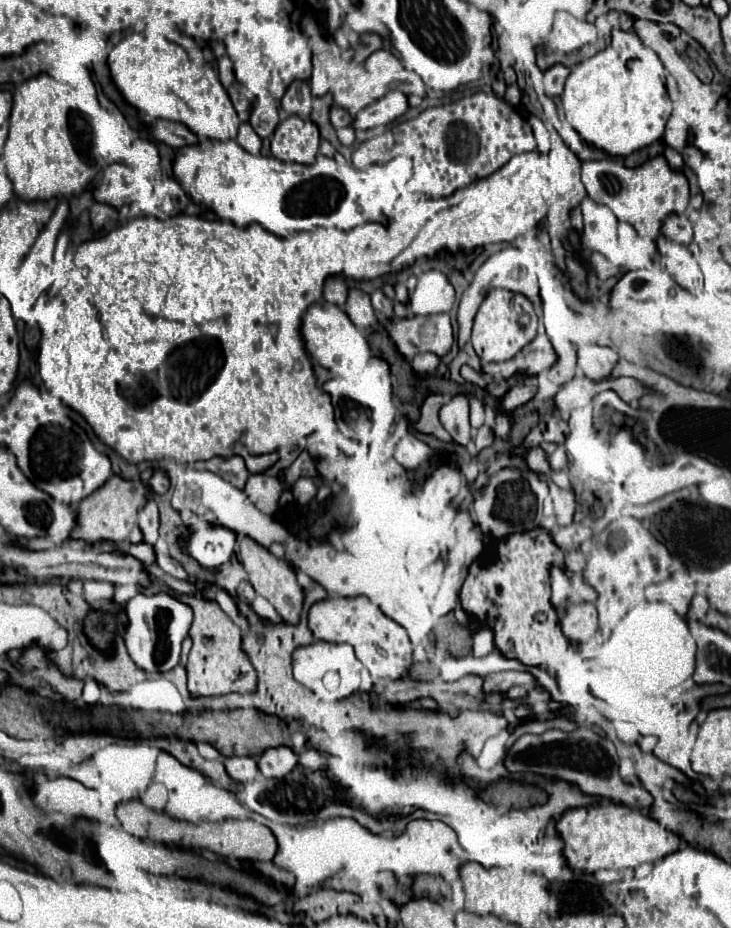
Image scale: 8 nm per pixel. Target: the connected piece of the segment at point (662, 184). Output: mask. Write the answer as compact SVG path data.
M662 155L648 159L634 169L624 167L620 161L582 163L582 181L590 199L600 205L606 205L608 209L612 209L618 221L630 223L638 233L648 237L658 237L664 219L674 213L684 215L690 203L690 185L686 175L682 171L672 169Z

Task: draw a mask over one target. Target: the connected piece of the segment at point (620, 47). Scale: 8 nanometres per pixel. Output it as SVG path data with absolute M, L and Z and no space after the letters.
M614 29L612 43L594 57L578 63L562 93L566 121L580 137L608 155L630 155L664 135L666 121L672 113L672 101L666 93L666 71L658 55L642 45L628 31Z

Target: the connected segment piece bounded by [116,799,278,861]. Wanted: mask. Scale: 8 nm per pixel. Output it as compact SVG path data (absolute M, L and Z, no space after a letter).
M126 801L116 807L116 817L120 819L122 827L136 837L152 839L152 841L162 841L162 843L174 843L174 845L186 845L186 847L204 847L210 849L222 857L228 859L242 859L242 861L272 861L276 851L278 851L278 841L274 833L260 823L248 821L248 819L226 819L220 823L210 823L210 821L200 821L200 823L188 823L180 821L174 817L168 817L162 811L148 809L140 801Z

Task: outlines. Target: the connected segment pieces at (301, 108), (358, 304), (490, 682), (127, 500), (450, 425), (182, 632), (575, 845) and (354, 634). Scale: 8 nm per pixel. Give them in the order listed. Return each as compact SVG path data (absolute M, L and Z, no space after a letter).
M294 79L290 87L286 89L284 97L280 99L280 109L288 115L300 115L308 117L312 109L312 93L310 93L310 81Z
M350 289L348 291L348 299L344 305L344 313L352 319L352 323L356 327L374 327L378 325L376 313L370 305L370 295L360 291L360 289Z
M502 671L502 673L492 673L484 679L484 691L486 693L492 693L492 691L506 693L514 685L532 687L536 683L538 681L534 679L534 675L530 671Z
M112 475L104 487L88 495L78 505L78 529L74 531L76 539L84 539L86 543L96 543L96 541L114 541L114 543L124 543L136 525L136 513L146 505L148 497L152 495L150 487L144 485L142 481L130 481L122 479L118 475Z
M454 395L440 409L440 423L456 445L466 447L470 441L470 405L466 395Z
M166 591L156 595L138 593L124 605L124 613L128 619L124 627L124 643L132 655L132 661L140 669L148 673L166 673L180 663L182 641L188 637L192 625L192 609L186 603Z
M618 803L570 809L566 819L570 827L564 837L564 859L572 869L584 873L594 873L598 869L632 869L642 863L656 863L682 847L682 839L664 829L656 819Z
M328 597L318 601L308 611L308 627L314 639L328 643L350 643L356 657L372 673L372 677L406 677L406 669L412 663L412 643L406 631L386 617L368 597Z

